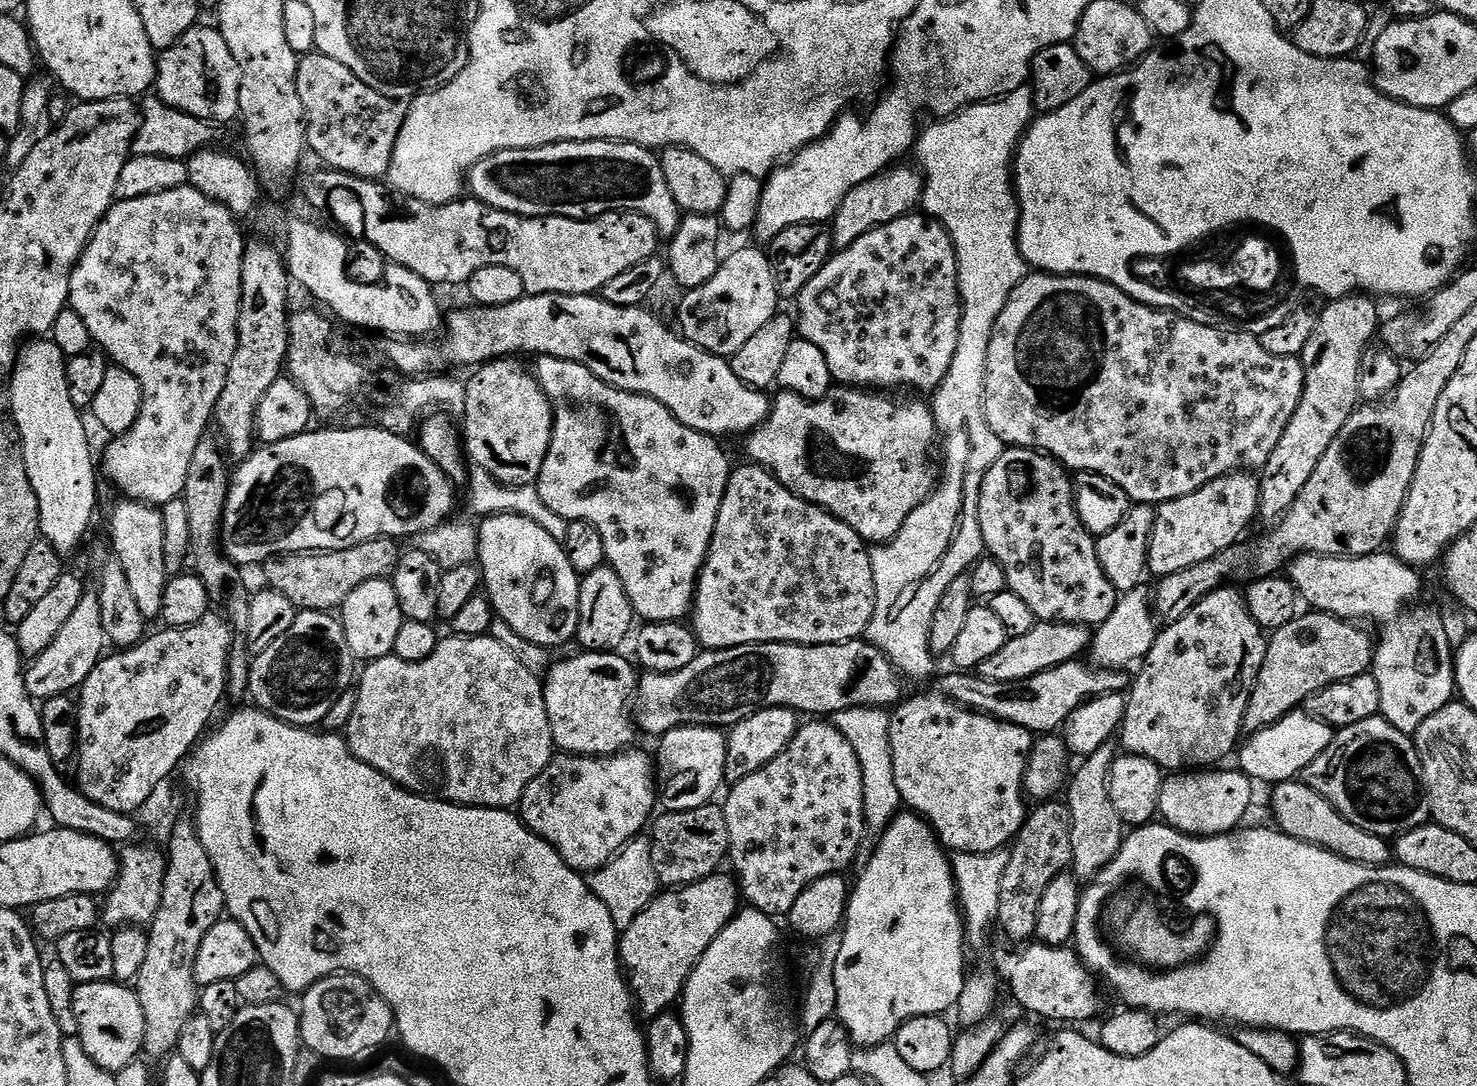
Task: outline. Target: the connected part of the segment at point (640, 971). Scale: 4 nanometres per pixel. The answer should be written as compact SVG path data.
M717 874L685 888L661 891L650 902L650 906L642 910L642 914L638 914L638 918L634 918L634 922L623 929L618 940L620 963L626 973L628 987L634 993L635 1003L641 1013L645 1012L646 1017L653 1018L669 1011L673 1007L671 1004L683 997L684 985L698 966L702 954L706 954L710 942L714 942L714 938L718 938L718 934L722 934L724 927L741 911L742 893L737 877L724 875Z

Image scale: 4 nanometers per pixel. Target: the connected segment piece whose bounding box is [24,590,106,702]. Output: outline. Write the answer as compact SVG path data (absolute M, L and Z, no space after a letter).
M86 590L74 614L70 614L66 626L62 626L62 634L58 634L58 638L54 638L54 642L50 642L50 646L27 665L24 681L28 687L28 695L37 702L43 702L55 696L75 693L84 685L86 678L90 678L90 670L98 666L105 652L100 598L95 590Z

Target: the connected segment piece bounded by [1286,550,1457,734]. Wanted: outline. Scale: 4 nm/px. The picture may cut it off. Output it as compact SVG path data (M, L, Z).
M1381 550L1374 552L1370 556L1313 556L1311 554L1300 554L1291 561L1290 567L1287 569L1287 579L1292 581L1295 586L1299 599L1308 603L1309 609L1318 612L1328 612L1331 616L1337 616L1340 620L1359 621L1359 616L1372 616L1372 620L1376 624L1381 624L1380 640L1375 645L1372 653L1372 667L1370 674L1378 682L1378 694L1380 695L1380 715L1390 722L1390 726L1394 726L1398 730L1409 734L1415 734L1418 726L1422 726L1422 722L1426 722L1426 718L1430 718L1430 714L1438 714L1438 710L1445 708L1447 704L1453 703L1456 691L1456 661L1454 659L1454 644L1448 641L1448 628L1444 625L1444 620L1432 608L1408 608L1420 596L1420 576L1421 573L1413 568L1411 564L1403 564L1395 554L1389 554L1387 551Z

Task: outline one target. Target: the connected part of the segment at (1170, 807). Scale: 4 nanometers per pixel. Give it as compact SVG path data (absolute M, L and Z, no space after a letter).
M1185 770L1169 775L1160 786L1158 812L1163 823L1187 836L1223 836L1233 831L1252 804L1254 781L1239 770L1220 771L1224 770Z

